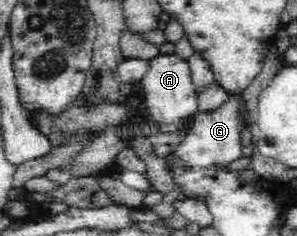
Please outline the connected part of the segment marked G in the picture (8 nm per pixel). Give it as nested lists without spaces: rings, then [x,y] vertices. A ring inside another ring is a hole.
[[[232,93],[222,105],[209,112],[198,111],[194,115],[193,126],[188,129],[184,141],[166,157],[166,168],[170,174],[171,167],[176,162],[182,162],[186,170],[194,168],[209,168],[213,165],[224,165],[236,161],[243,157],[242,137],[240,137],[240,120],[238,120],[238,111],[240,105],[240,93]],[[192,166],[192,169],[189,167]]]

